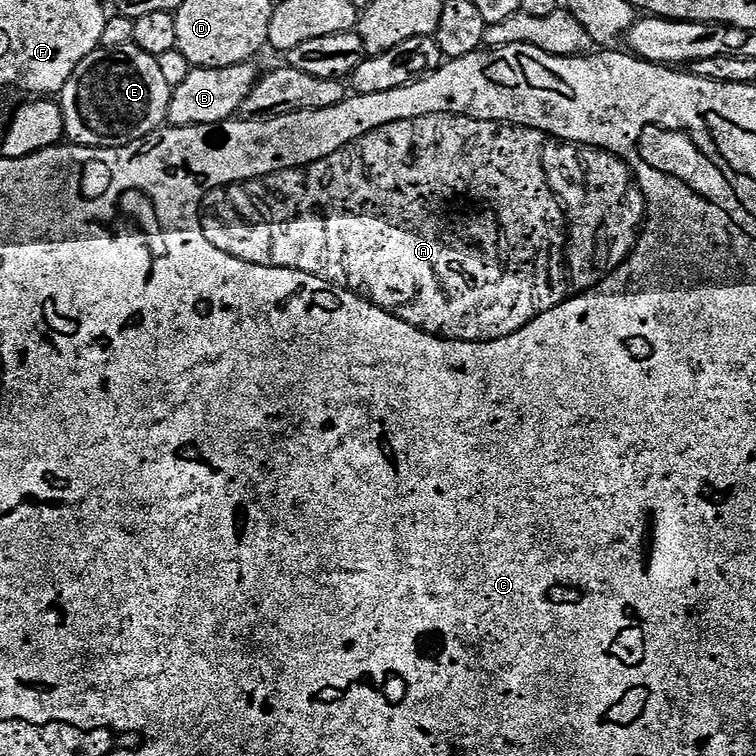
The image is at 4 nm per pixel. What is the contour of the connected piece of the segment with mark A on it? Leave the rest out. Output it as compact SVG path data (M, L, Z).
M453 112L390 122L370 130L370 134L362 134L362 138L350 141L313 164L284 168L268 176L255 176L252 180L239 180L236 184L217 188L202 205L202 227L212 237L212 243L226 254L267 268L315 272L325 280L359 292L382 310L402 318L402 322L410 322L410 326L426 334L439 340L458 342L483 342L512 336L534 318L546 314L546 310L554 310L554 306L601 284L628 259L640 238L645 219L644 194L634 183L627 164L612 152L570 144L537 128L503 124L501 120L475 120L469 116L455 116Z

